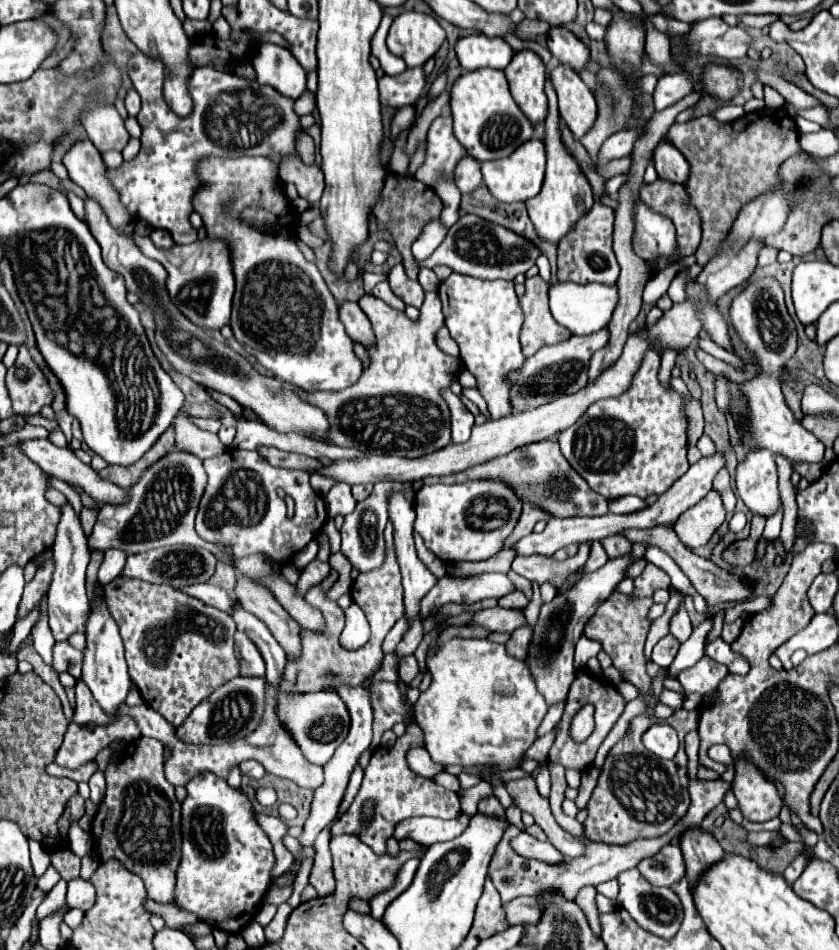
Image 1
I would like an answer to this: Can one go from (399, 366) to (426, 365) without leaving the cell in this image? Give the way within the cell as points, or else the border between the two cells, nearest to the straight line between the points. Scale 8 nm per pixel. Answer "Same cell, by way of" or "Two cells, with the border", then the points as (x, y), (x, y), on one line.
Same cell, by way of (413, 365)

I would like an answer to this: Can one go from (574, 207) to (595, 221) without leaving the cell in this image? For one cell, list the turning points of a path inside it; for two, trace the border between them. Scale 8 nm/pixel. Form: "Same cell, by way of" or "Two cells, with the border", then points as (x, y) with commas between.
Two cells, with the border (558, 244), (573, 231), (577, 223), (586, 214), (589, 214), (589, 211), (597, 201)

